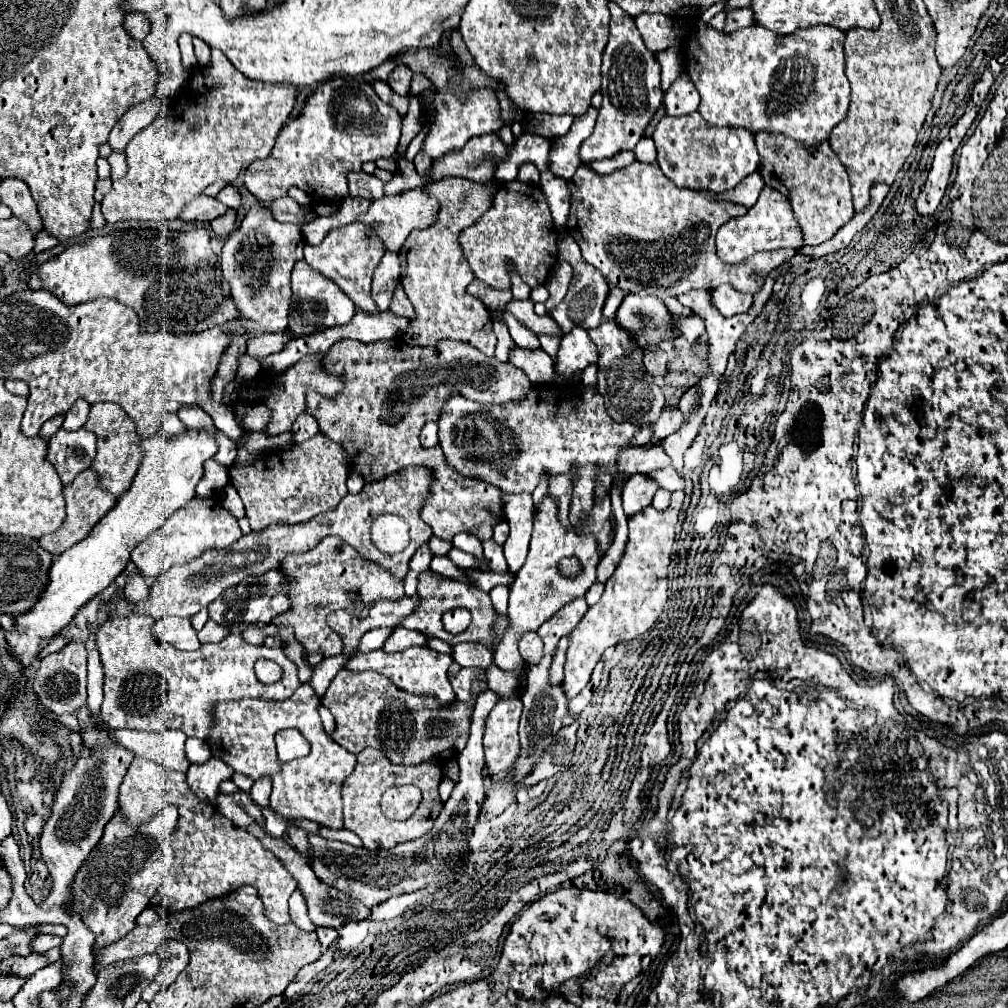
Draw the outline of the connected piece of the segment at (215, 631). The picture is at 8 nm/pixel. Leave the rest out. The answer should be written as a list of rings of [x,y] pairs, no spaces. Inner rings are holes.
[[[208,621],[204,625],[204,629],[198,631],[198,639],[200,639],[200,643],[220,643],[228,633],[230,631],[226,631],[220,625],[214,625],[212,621]]]

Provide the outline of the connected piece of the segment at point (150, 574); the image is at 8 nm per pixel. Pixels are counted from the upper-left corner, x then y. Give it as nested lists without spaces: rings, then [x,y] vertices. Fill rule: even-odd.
[[[192,499],[184,507],[174,511],[170,519],[152,533],[152,537],[144,539],[144,543],[140,543],[136,551],[132,551],[132,563],[144,579],[156,579],[164,575],[170,567],[178,563],[184,565],[200,557],[208,549],[228,549],[240,537],[242,531],[238,527],[238,521],[232,519],[232,515],[224,511],[224,507],[220,507],[218,499]]]

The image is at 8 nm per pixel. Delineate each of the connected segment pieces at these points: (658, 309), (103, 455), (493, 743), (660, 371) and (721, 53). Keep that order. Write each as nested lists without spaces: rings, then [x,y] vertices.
[[[628,293],[622,299],[614,319],[618,327],[630,333],[636,349],[652,349],[660,347],[664,341],[672,343],[678,339],[672,313],[664,301],[654,295]]]
[[[96,403],[90,407],[90,417],[88,417],[88,423],[84,425],[84,429],[92,431],[98,437],[98,455],[96,455],[92,467],[100,475],[100,485],[104,489],[108,489],[110,493],[114,493],[116,497],[122,497],[124,491],[128,491],[128,487],[132,485],[132,479],[134,479],[136,469],[140,467],[140,461],[144,455],[144,451],[140,447],[142,437],[136,433],[134,421],[128,419],[124,409],[116,403]]]
[[[502,697],[486,719],[484,751],[488,775],[508,773],[520,757],[518,721],[522,713],[522,699]]]
[[[652,349],[652,351],[644,353],[644,367],[650,371],[652,377],[666,375],[666,371],[668,371],[666,363],[668,363],[668,357],[662,349]]]
[[[702,19],[694,21],[690,31],[688,31],[688,37],[682,41],[682,59],[684,59],[684,65],[686,65],[686,71],[688,75],[692,77],[694,85],[698,87],[700,91],[700,97],[702,97],[702,103],[700,103],[700,109],[698,113],[712,125],[716,127],[746,127],[748,131],[752,133],[758,133],[758,131],[768,131],[768,133],[784,133],[796,141],[804,141],[806,145],[814,147],[818,145],[820,141],[828,139],[830,131],[844,119],[844,115],[848,113],[848,105],[850,105],[850,85],[848,85],[848,79],[844,75],[844,39],[846,39],[846,33],[836,29],[836,27],[808,27],[804,31],[796,31],[792,35],[772,35],[772,31],[764,31],[764,27],[748,27],[748,29],[740,29],[736,31],[734,35],[720,35],[720,31],[716,29],[708,29],[706,23]]]

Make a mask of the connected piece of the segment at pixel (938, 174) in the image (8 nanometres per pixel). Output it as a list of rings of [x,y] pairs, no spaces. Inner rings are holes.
[[[972,93],[972,99],[966,107],[966,113],[958,119],[958,123],[948,131],[946,139],[942,139],[942,143],[938,145],[930,175],[928,175],[920,195],[916,197],[916,211],[918,211],[920,217],[934,215],[936,207],[940,205],[940,201],[944,197],[944,191],[948,187],[954,153],[956,153],[958,145],[962,143],[962,139],[966,137],[970,125],[974,123],[974,119],[978,115],[978,109],[980,109],[984,99],[986,99],[986,93]]]

